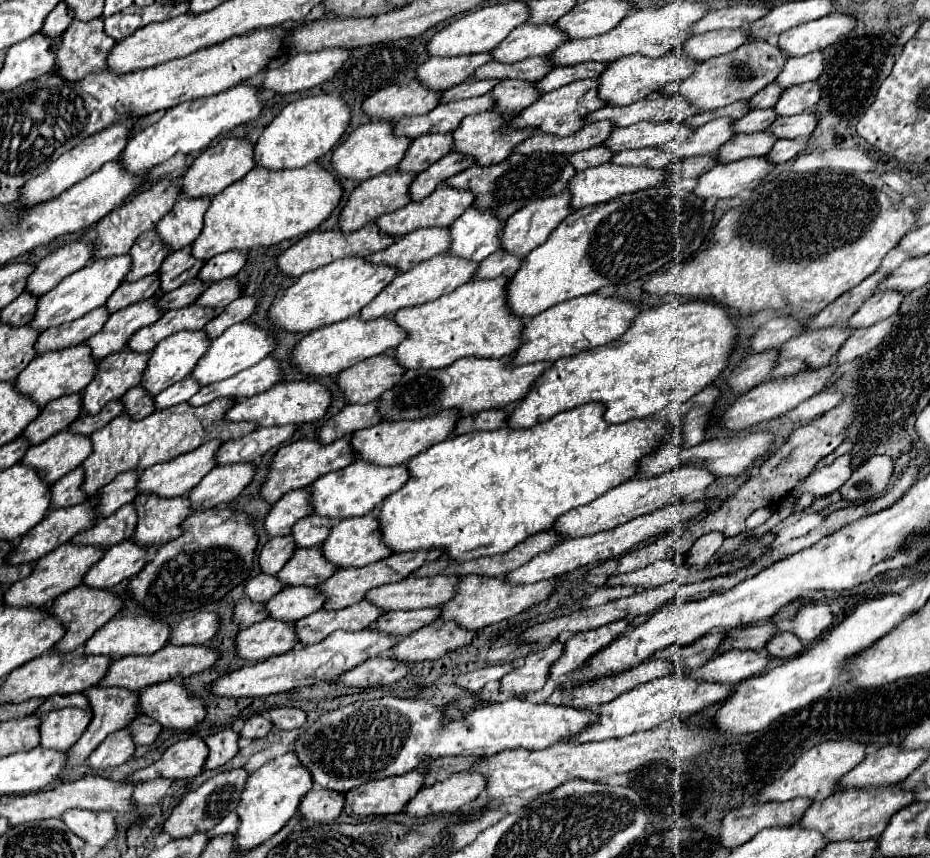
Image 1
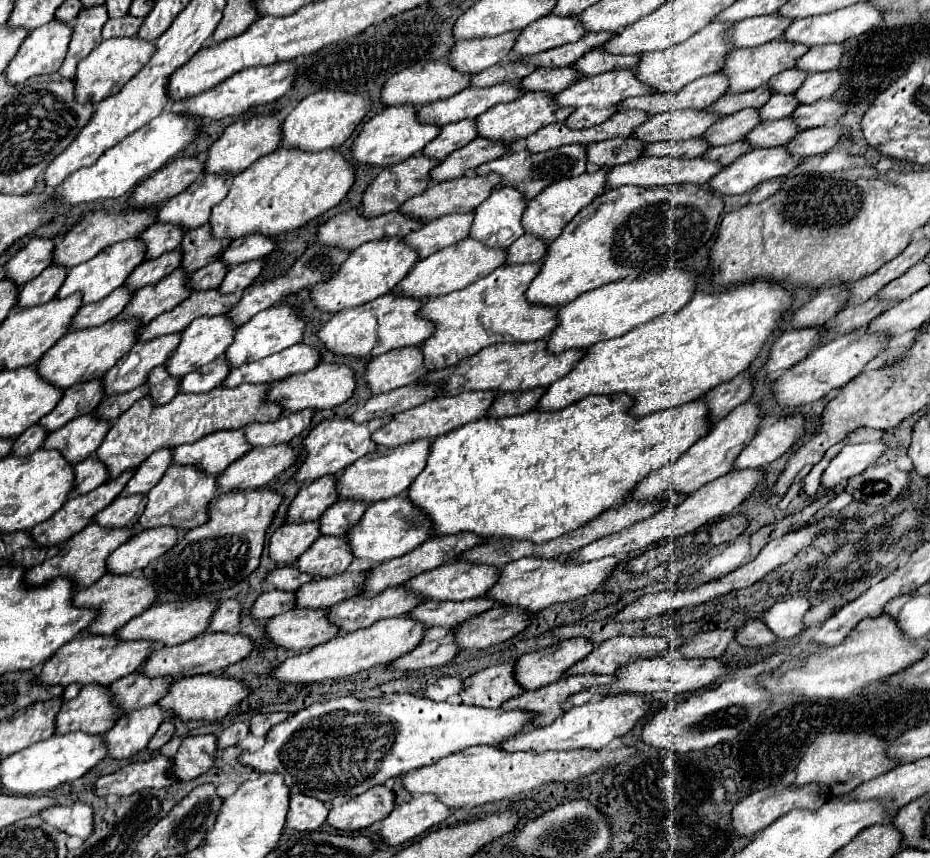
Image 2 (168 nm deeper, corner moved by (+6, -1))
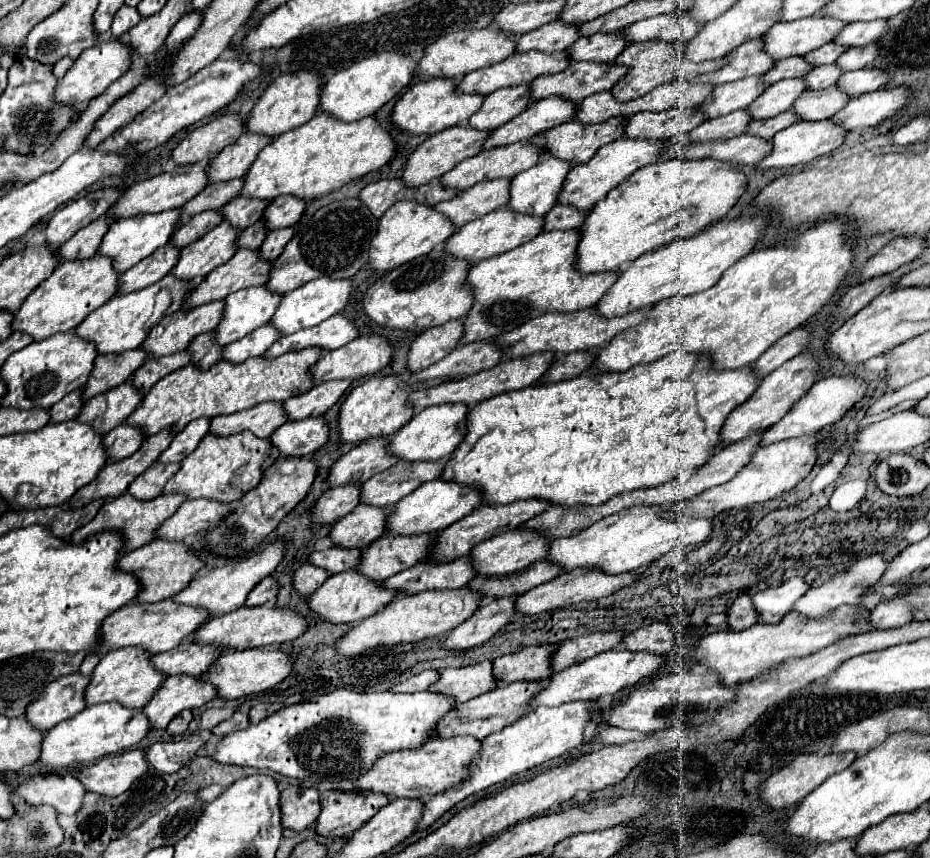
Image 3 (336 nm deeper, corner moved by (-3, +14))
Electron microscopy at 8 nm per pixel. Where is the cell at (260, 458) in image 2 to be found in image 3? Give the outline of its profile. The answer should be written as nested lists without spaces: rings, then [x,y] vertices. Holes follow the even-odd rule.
[[[308,417],[300,421],[286,421],[272,433],[272,443],[288,457],[304,457],[326,445],[330,427],[324,417]]]

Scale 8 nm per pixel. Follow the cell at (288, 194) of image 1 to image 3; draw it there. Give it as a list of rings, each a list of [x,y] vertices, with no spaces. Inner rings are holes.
[[[318,111],[308,123],[278,135],[268,147],[264,147],[258,159],[246,173],[242,197],[276,199],[284,193],[302,199],[320,199],[342,185],[376,171],[392,161],[396,153],[396,139],[382,127],[382,123],[370,115],[354,123],[334,121],[328,113]]]

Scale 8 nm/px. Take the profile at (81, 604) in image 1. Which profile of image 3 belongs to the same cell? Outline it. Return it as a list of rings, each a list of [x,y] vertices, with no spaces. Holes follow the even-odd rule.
[[[154,539],[152,543],[126,553],[118,561],[118,567],[124,569],[124,571],[128,571],[128,573],[138,575],[138,579],[142,581],[144,589],[136,597],[138,603],[156,603],[156,601],[162,601],[162,599],[172,597],[174,593],[180,593],[186,587],[186,583],[190,583],[196,577],[196,573],[204,567],[204,563],[182,541],[176,541],[174,543],[174,541],[166,541],[166,539]]]

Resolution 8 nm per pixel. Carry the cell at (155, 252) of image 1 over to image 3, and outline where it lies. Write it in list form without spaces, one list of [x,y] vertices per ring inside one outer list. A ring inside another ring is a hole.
[[[234,179],[234,181],[224,181],[218,185],[208,185],[198,197],[194,197],[192,201],[188,201],[182,207],[182,223],[186,223],[192,215],[202,213],[206,209],[222,209],[222,205],[226,205],[228,201],[232,201],[234,197],[238,197],[240,189],[242,189],[242,179]]]

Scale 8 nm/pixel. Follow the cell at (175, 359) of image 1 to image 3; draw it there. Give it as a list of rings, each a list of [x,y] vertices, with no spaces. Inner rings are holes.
[[[266,285],[246,287],[224,299],[226,309],[216,327],[216,343],[228,345],[266,325],[282,301],[280,293],[270,293]]]

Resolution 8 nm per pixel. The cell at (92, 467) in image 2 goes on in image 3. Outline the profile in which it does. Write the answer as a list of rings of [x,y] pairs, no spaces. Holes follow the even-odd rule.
[[[122,423],[122,425],[114,427],[110,433],[106,433],[104,445],[108,447],[110,459],[120,461],[120,459],[136,453],[136,449],[144,443],[144,439],[146,439],[146,433],[140,427]]]

